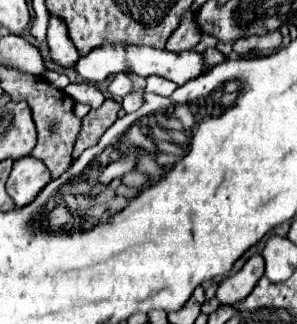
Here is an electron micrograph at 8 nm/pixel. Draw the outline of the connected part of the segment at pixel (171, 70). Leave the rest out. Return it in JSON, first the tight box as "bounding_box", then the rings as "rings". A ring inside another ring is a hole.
{"bounding_box":[76,44,206,86],"rings":[[[104,44],[104,46],[98,46],[96,50],[92,50],[90,54],[82,56],[76,64],[76,72],[86,80],[86,82],[102,82],[118,72],[132,72],[132,74],[138,74],[142,78],[150,76],[150,74],[156,74],[156,76],[162,76],[166,80],[172,80],[174,84],[182,86],[186,84],[188,80],[200,76],[202,72],[206,70],[206,64],[204,64],[204,56],[200,52],[180,52],[180,54],[174,54],[174,52],[168,52],[168,50],[158,50],[149,46],[112,46],[112,44]]]}

